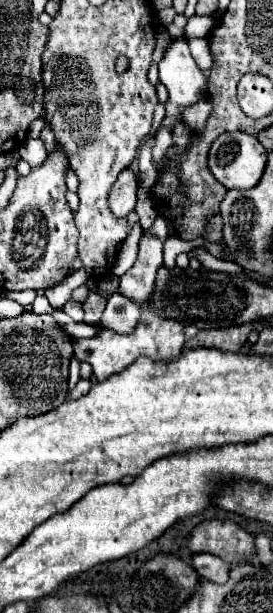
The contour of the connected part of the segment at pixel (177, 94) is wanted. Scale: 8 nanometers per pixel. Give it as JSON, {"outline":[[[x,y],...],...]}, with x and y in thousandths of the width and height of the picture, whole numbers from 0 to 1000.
{"outline":[[[652,62],[615,75],[579,111],[586,134],[615,147],[608,189],[593,196],[593,206],[630,215],[637,206],[667,199],[667,179],[747,160],[755,124],[718,108],[681,62]]]}

